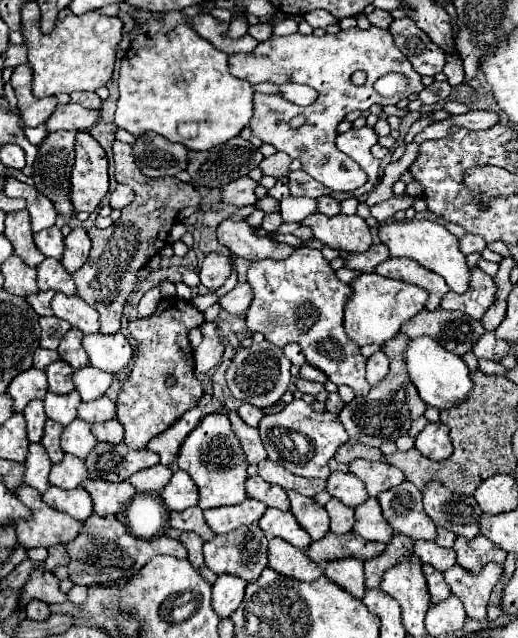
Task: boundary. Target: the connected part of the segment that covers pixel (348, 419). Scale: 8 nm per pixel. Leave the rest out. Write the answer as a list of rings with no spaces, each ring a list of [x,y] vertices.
[[[399,332],[395,338],[391,338],[381,346],[381,350],[389,350],[389,360],[391,360],[389,376],[383,382],[379,382],[375,388],[371,388],[371,392],[365,398],[353,400],[339,412],[339,418],[351,440],[361,442],[365,446],[379,448],[383,442],[395,442],[401,434],[409,430],[415,418],[423,416],[427,406],[423,404],[423,400],[419,400],[419,394],[415,392],[415,386],[411,384],[411,380],[407,380],[407,372],[403,372],[401,354],[403,354],[403,348],[407,346],[407,340],[409,338],[403,336],[403,332]]]

